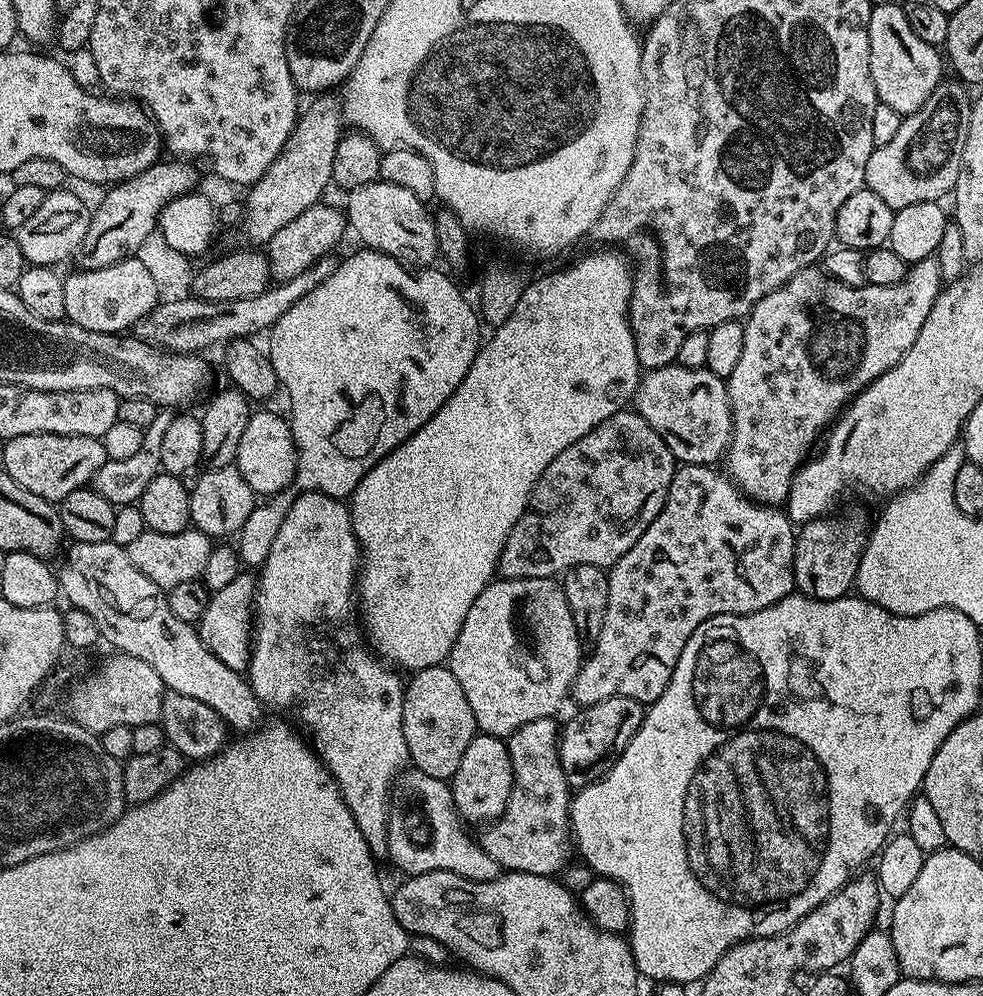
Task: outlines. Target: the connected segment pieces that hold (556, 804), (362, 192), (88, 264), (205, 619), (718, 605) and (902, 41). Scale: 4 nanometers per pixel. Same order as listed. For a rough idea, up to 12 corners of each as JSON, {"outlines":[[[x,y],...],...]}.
{"outlines":[[[556,722],[506,740],[510,802],[478,843],[555,877],[574,856]],[[403,186],[347,193],[346,224],[365,249],[428,270],[433,213]],[[152,164],[109,187],[80,244],[80,268],[135,257],[160,211],[193,191],[197,165]],[[257,577],[208,597],[204,645],[243,673],[252,655]],[[677,467],[570,696],[660,697],[690,634],[793,595],[796,532]],[[897,5],[868,23],[877,101],[917,112],[940,85],[937,45]]]}

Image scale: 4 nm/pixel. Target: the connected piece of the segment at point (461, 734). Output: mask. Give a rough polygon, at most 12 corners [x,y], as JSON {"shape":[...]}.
{"shape":[[446,666],[404,689],[411,767],[451,781],[478,729]]}

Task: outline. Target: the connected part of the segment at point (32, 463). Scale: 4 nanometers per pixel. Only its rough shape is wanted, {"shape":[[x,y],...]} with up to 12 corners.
{"shape":[[49,432],[3,445],[3,471],[58,502],[109,460],[103,439]]}

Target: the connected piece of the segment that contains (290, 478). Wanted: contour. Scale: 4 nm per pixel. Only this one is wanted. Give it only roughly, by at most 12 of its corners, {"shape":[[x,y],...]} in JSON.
{"shape":[[249,415],[234,467],[260,498],[297,479],[292,425]]}

